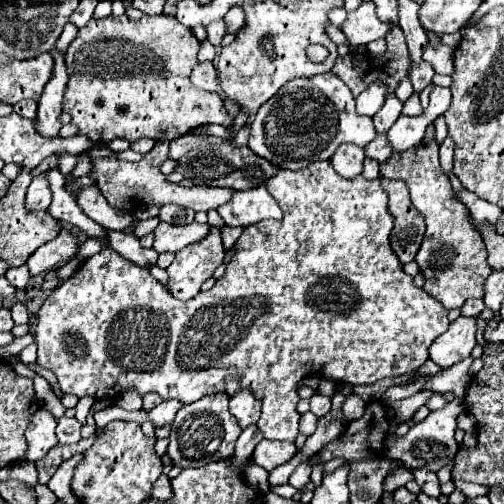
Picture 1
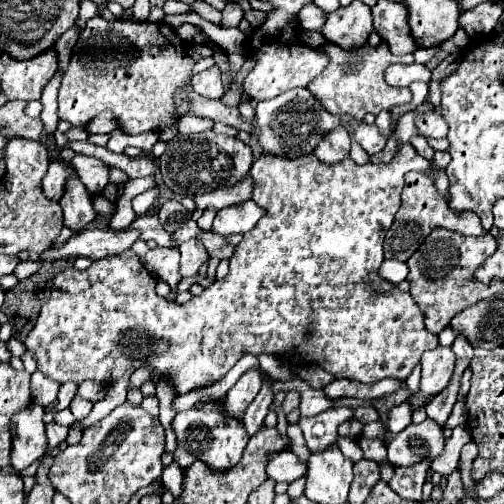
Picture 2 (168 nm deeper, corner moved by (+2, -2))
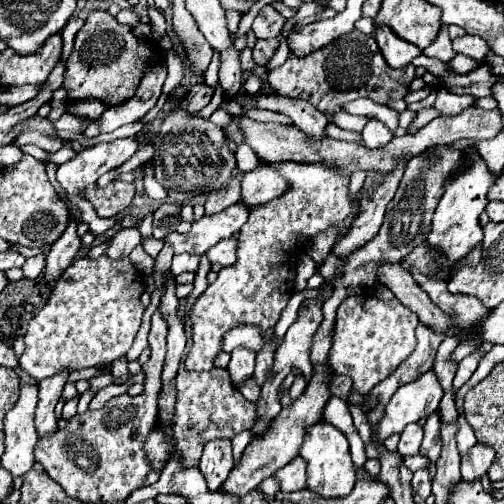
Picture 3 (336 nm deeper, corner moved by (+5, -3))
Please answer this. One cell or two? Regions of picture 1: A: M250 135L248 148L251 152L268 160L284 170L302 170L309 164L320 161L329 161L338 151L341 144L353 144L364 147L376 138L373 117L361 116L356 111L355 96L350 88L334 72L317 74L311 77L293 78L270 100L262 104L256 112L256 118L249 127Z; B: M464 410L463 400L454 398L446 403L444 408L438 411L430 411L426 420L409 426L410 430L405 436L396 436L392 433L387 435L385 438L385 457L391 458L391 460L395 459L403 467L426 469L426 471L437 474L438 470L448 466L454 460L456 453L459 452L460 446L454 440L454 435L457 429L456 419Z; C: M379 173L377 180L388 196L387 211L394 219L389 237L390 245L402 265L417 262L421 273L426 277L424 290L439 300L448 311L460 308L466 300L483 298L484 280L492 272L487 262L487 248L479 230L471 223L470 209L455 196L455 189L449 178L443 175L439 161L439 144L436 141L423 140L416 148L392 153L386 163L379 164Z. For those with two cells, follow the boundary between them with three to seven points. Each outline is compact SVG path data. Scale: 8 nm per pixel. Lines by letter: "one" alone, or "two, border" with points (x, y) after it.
A: one
B: one
C: two, border (380, 175), (405, 184), (411, 205), (424, 221), (415, 260)

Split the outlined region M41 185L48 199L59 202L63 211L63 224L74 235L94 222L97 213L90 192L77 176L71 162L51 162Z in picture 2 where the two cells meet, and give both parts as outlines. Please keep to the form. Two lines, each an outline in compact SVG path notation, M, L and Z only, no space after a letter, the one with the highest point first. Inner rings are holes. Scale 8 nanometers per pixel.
M51 162L41 184L46 197L55 202L63 199L67 179L75 173L76 170L71 162Z
M77 173L68 177L64 196L59 204L63 211L63 224L70 228L74 235L85 230L97 217L90 192Z

